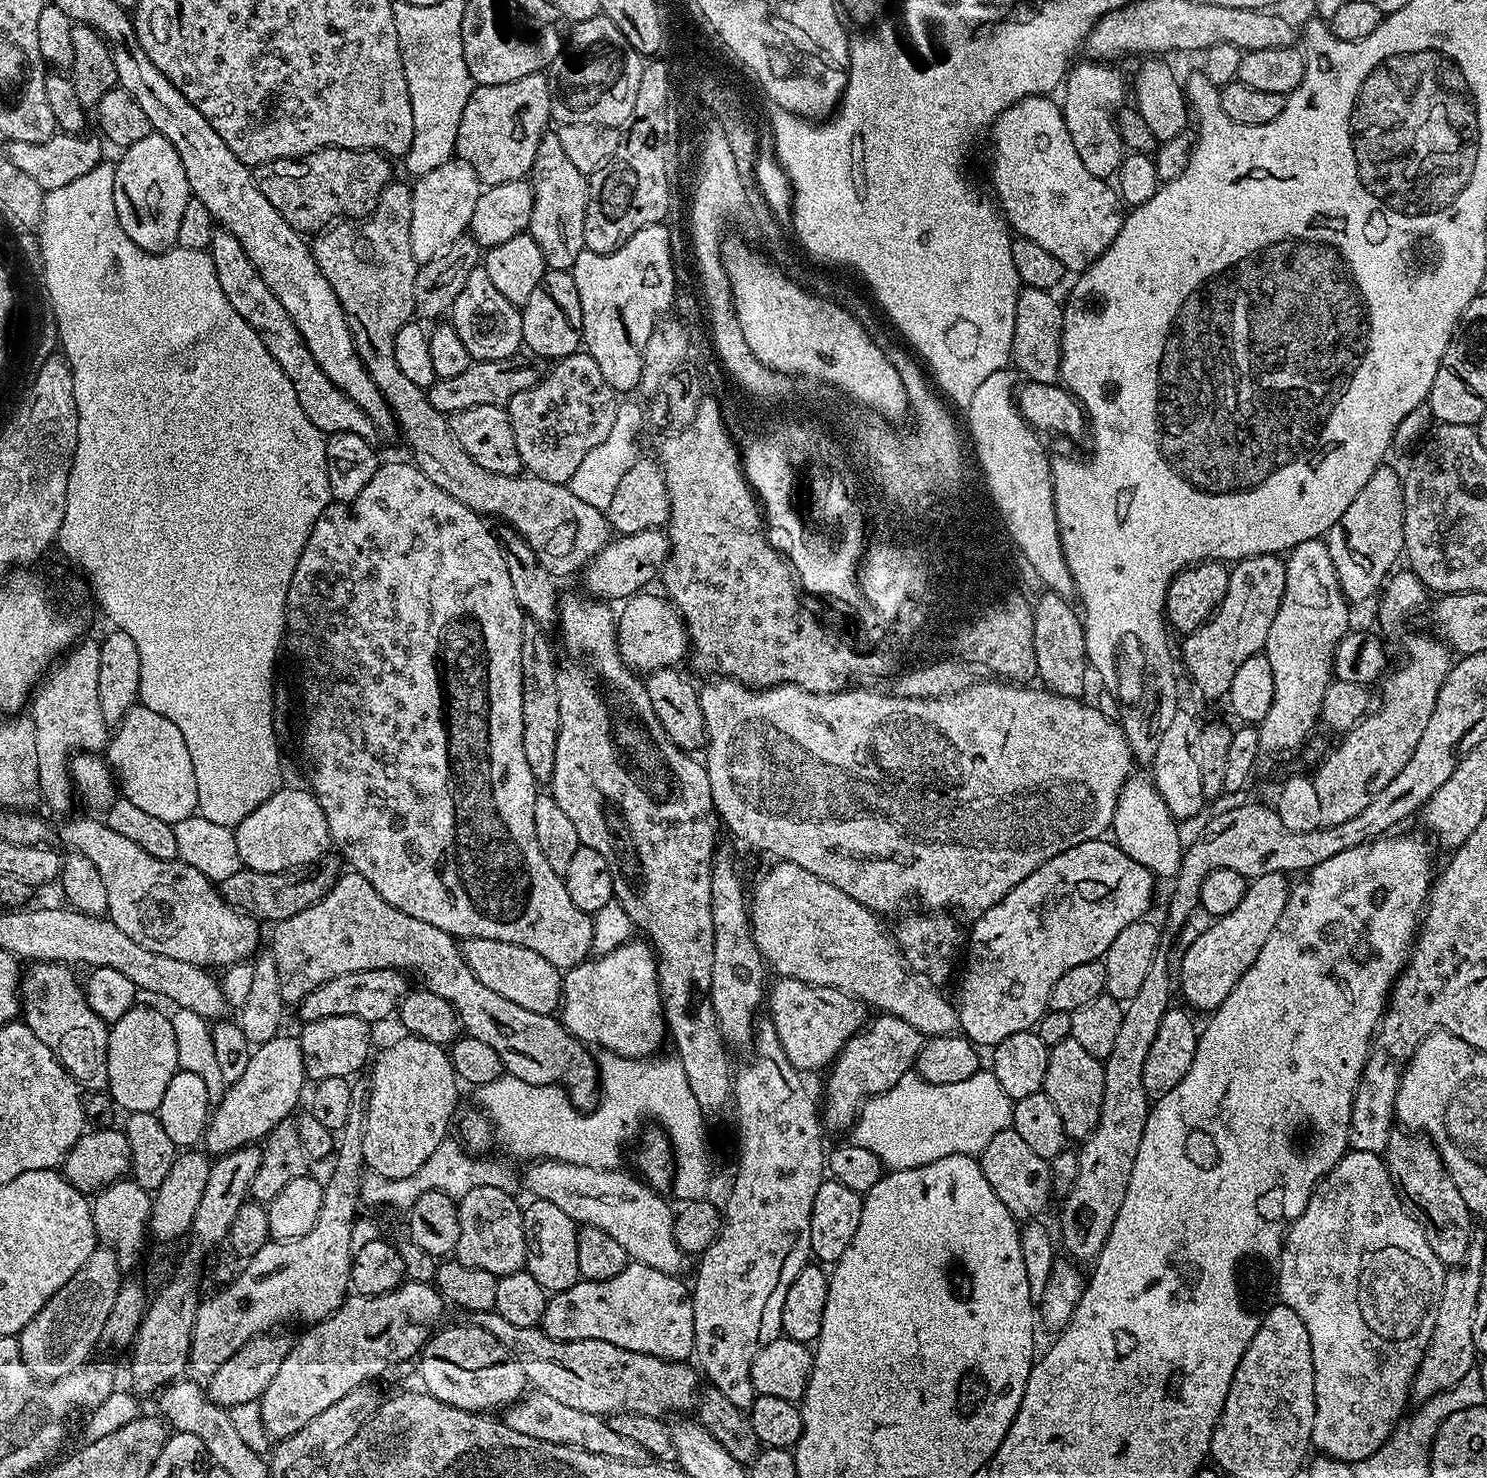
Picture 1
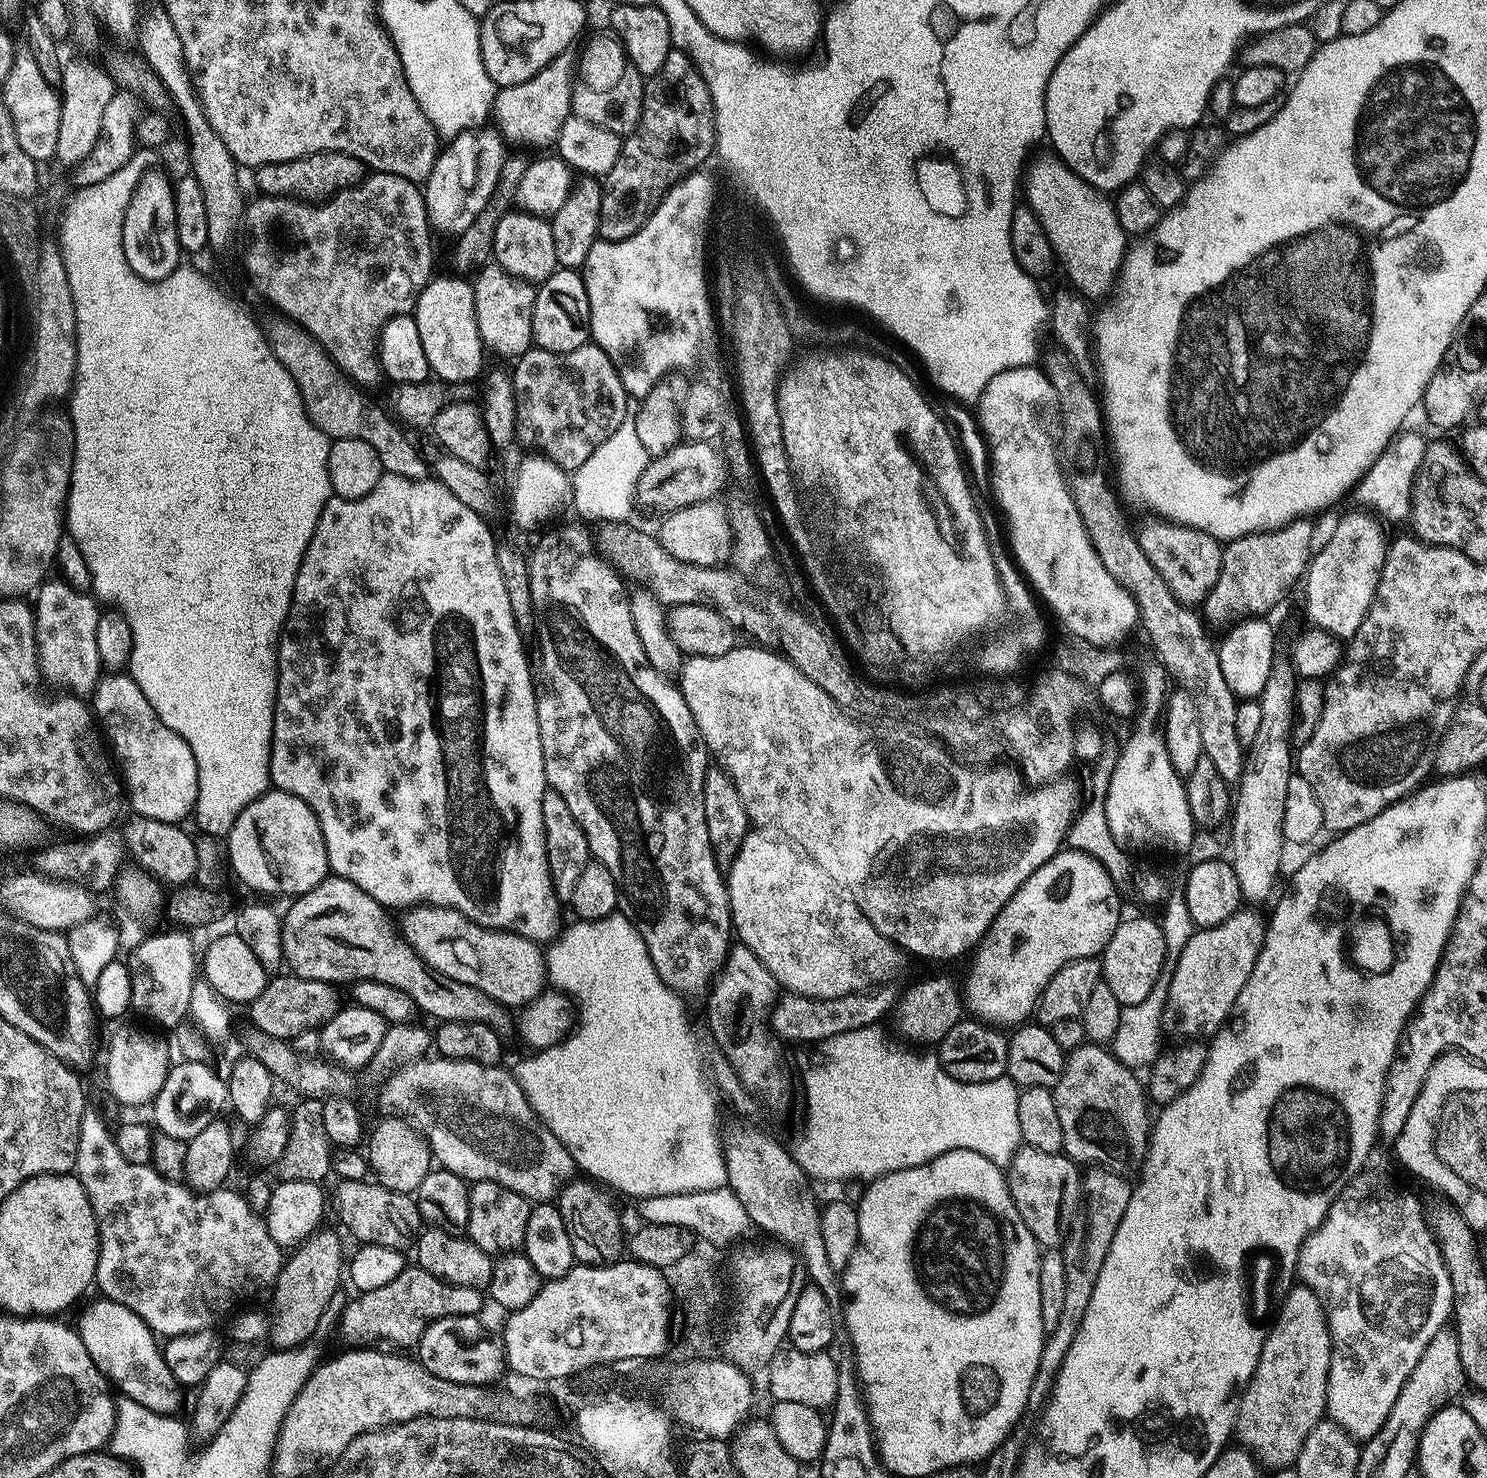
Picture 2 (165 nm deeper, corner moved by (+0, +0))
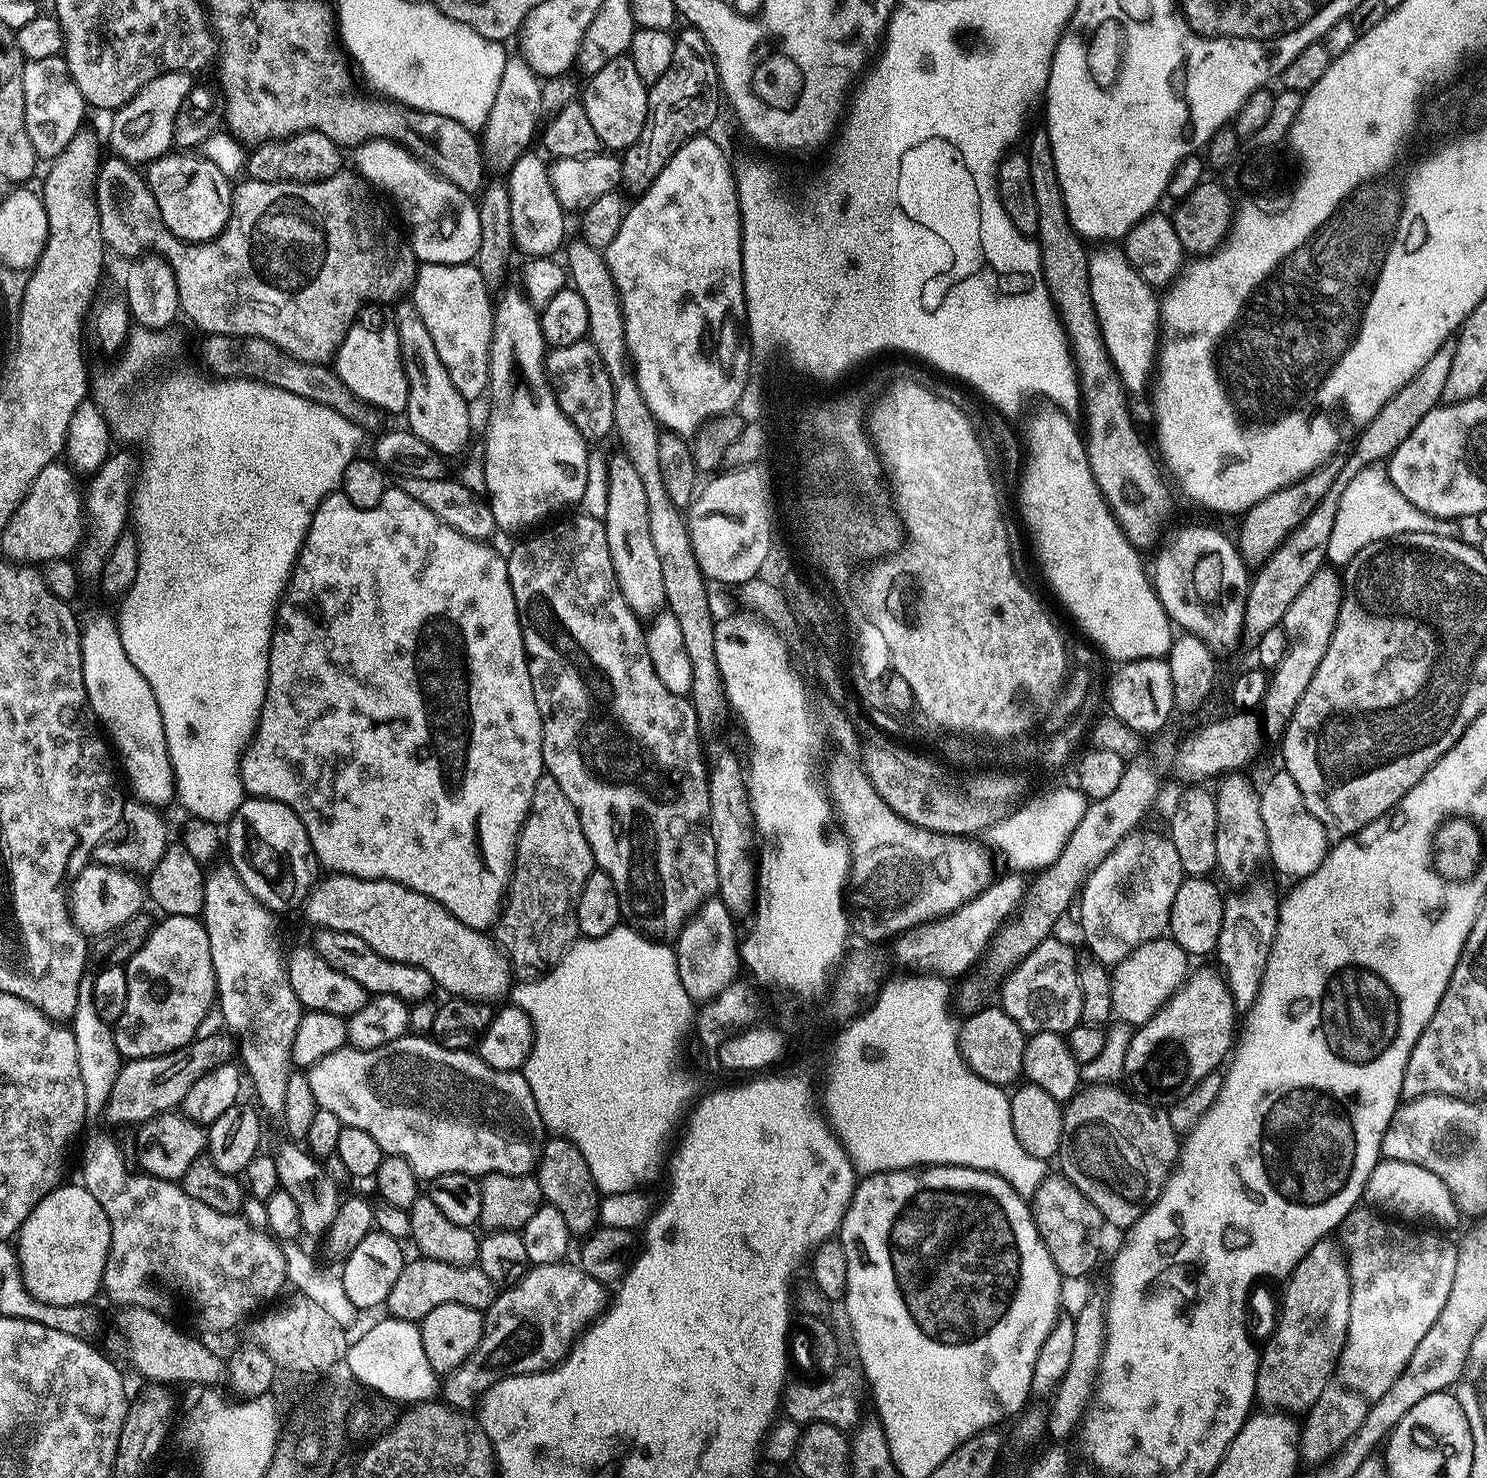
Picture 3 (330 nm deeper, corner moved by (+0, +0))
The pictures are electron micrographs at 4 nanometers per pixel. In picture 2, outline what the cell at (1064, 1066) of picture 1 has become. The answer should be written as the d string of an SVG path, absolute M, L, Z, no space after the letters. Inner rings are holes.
M1086 1042L1067 1053L1064 1073L1052 1094L1058 1110L1058 1123L1062 1126L1064 1155L1075 1160L1077 1165L1092 1164L1088 1166L1095 1166L1111 1174L1136 1174L1143 1169L1154 1120L1151 1115L1148 1117L1150 1100L1146 1095L1145 1085L1136 1076L1139 1075L1133 1069L1127 1068L1107 1047L1099 1044Z

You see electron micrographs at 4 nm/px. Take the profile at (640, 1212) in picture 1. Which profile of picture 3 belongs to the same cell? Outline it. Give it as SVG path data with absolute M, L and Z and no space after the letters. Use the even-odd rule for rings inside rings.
M405 1034L402 1038L398 1038L386 1046L378 1046L374 1050L362 1050L351 1046L334 1050L334 1054L326 1054L320 1060L314 1061L307 1069L306 1075L310 1090L314 1092L317 1108L330 1110L330 1114L334 1114L334 1118L338 1118L343 1127L366 1130L366 1134L370 1134L370 1138L374 1138L374 1142L378 1142L378 1146L384 1153L390 1156L403 1156L406 1162L410 1162L414 1174L421 1181L427 1182L438 1174L446 1174L447 1172L461 1172L483 1178L490 1172L510 1174L511 1176L527 1176L537 1171L540 1154L544 1151L546 1143L546 1129L538 1114L534 1094L530 1094L530 1086L526 1082L523 1071L494 1070L475 1051L455 1052L449 1048L443 1048L427 1035Z

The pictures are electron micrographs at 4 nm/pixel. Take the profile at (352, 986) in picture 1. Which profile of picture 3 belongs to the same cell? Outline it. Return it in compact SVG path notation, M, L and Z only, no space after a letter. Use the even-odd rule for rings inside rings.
M212 1032L209 1036L203 1036L201 1035L177 1052L167 1052L165 1056L128 1060L121 1067L118 1078L114 1082L114 1090L110 1090L106 1116L112 1120L129 1120L132 1126L136 1126L145 1120L151 1120L161 1112L173 1111L178 1102L183 1101L188 1088L198 1078L202 1078L202 1074L233 1059L234 1040L232 1042L226 1033Z

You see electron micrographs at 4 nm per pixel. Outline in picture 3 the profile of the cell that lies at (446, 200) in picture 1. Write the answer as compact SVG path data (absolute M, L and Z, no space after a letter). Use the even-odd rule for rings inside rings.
M515 59L505 61L498 94L495 95L494 106L491 107L480 136L483 155L488 162L490 160L494 164L502 163L504 158L508 159L508 162L515 161L527 149L525 147L532 138L538 114L541 115L543 109L539 77L523 59Z

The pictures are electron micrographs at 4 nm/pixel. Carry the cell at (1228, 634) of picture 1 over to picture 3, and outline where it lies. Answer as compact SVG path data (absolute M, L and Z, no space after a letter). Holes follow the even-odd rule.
M1343 455L1333 456L1327 464L1323 464L1321 468L1317 468L1315 472L1304 477L1299 484L1292 484L1289 488L1283 488L1266 498L1262 498L1262 502L1258 502L1253 508L1243 513L1241 520L1244 521L1240 524L1238 547L1240 557L1244 559L1249 569L1256 570L1265 565L1272 555L1281 548L1284 541L1292 535L1292 532L1304 523L1314 508L1322 502L1326 490L1330 490L1330 482L1334 482L1338 470L1344 465L1344 461Z

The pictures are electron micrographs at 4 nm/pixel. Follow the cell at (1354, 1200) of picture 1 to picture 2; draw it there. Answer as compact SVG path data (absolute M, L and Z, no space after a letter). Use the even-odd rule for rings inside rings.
M1365 1170L1359 1172L1356 1177L1342 1190L1342 1194L1338 1194L1338 1198L1330 1206L1328 1217L1320 1223L1314 1231L1306 1238L1306 1242L1300 1248L1300 1253L1296 1261L1296 1274L1299 1283L1305 1288L1314 1290L1314 1294L1322 1302L1324 1313L1328 1319L1328 1329L1330 1330L1330 1338L1332 1339L1332 1357L1330 1358L1330 1370L1328 1371L1328 1385L1326 1386L1326 1416L1327 1419L1333 1420L1338 1426L1342 1426L1349 1434L1357 1441L1363 1442L1370 1439L1374 1434L1378 1434L1378 1430L1382 1426L1382 1422L1386 1422L1386 1414L1390 1414L1390 1406L1394 1406L1394 1398L1398 1398L1398 1390L1402 1390L1402 1386L1406 1382L1406 1378L1410 1378L1410 1370L1414 1370L1414 1366L1418 1366L1418 1358L1422 1358L1422 1354L1426 1350L1426 1346L1430 1346L1430 1338L1434 1338L1434 1334L1445 1331L1446 1325L1449 1323L1452 1314L1452 1287L1450 1286L1450 1274L1444 1265L1444 1259L1440 1253L1440 1244L1436 1241L1436 1237L1432 1234L1429 1221L1426 1219L1426 1212L1424 1216L1424 1208L1420 1205L1420 1200L1412 1192L1399 1192L1390 1181L1384 1176L1379 1176L1376 1172Z

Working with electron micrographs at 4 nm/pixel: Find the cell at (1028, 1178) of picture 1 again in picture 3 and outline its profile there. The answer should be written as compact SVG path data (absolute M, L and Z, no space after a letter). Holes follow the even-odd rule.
M1062 1174L1045 1175L1037 1190L1030 1197L1032 1221L1036 1223L1038 1234L1054 1258L1054 1266L1061 1277L1084 1276L1096 1260L1096 1235L1102 1225L1101 1214L1090 1201L1084 1197L1082 1190L1074 1186Z

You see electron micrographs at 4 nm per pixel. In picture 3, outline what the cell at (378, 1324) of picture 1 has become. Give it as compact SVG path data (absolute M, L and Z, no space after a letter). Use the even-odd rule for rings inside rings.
M423 1258L409 1259L405 1263L402 1274L398 1274L398 1282L390 1286L390 1294L386 1301L387 1315L394 1319L422 1321L434 1306L457 1304L487 1310L498 1295L496 1285L482 1274L478 1266L458 1268L444 1262L434 1262Z

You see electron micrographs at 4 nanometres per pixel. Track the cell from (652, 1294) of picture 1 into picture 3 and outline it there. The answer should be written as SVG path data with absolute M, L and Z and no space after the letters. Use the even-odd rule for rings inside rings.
M575 1263L538 1264L529 1267L519 1284L501 1291L496 1301L483 1313L484 1333L478 1351L470 1354L465 1364L449 1372L442 1380L442 1400L453 1408L467 1409L468 1392L480 1384L480 1355L488 1359L492 1368L503 1364L517 1364L524 1374L555 1368L568 1359L574 1341L605 1311L605 1285L583 1272ZM504 1344L504 1345L503 1345ZM512 1348L524 1348L512 1352ZM480 1384L480 1385L479 1385Z

